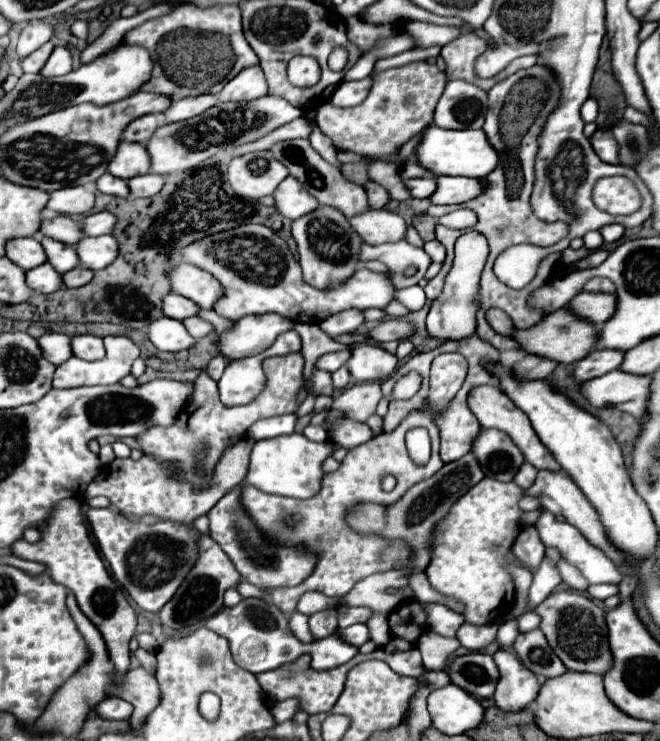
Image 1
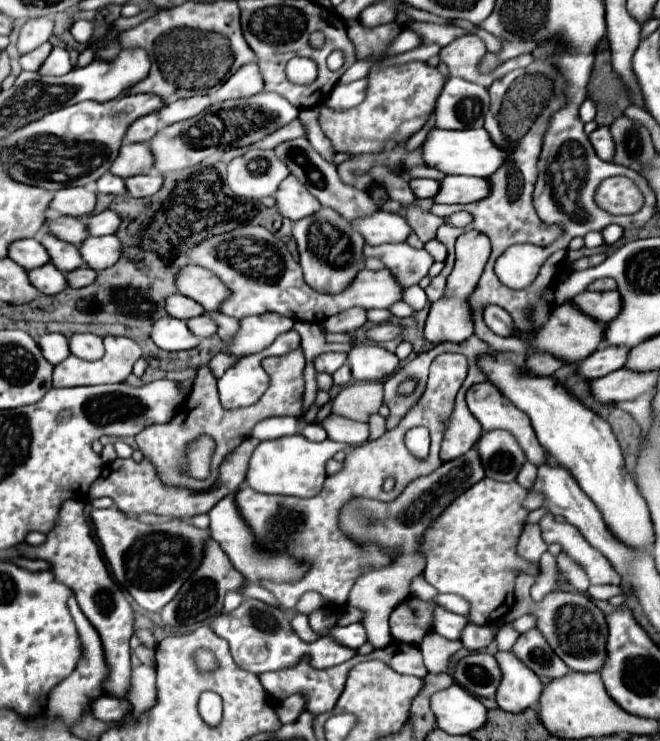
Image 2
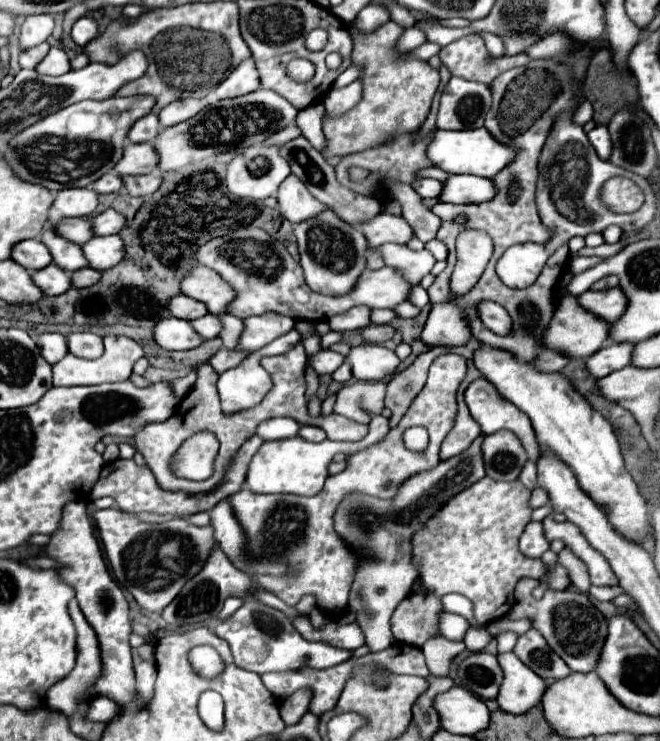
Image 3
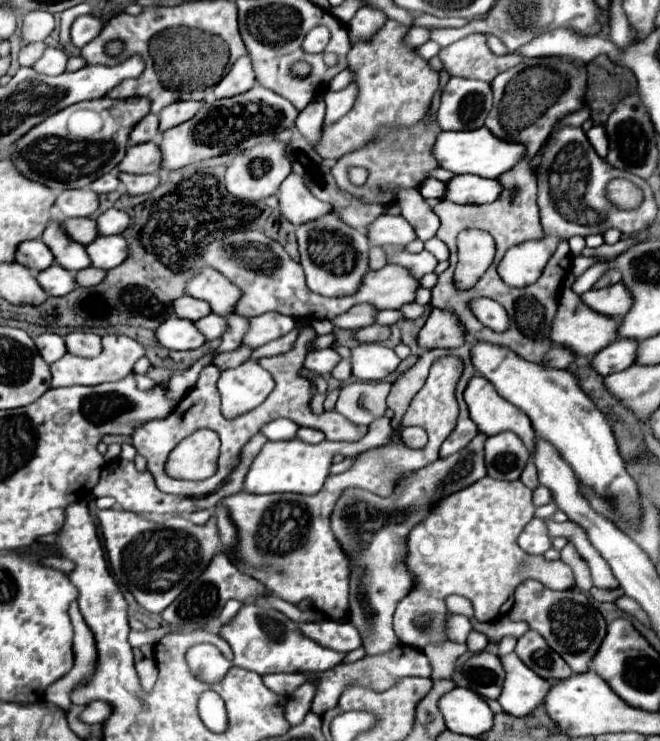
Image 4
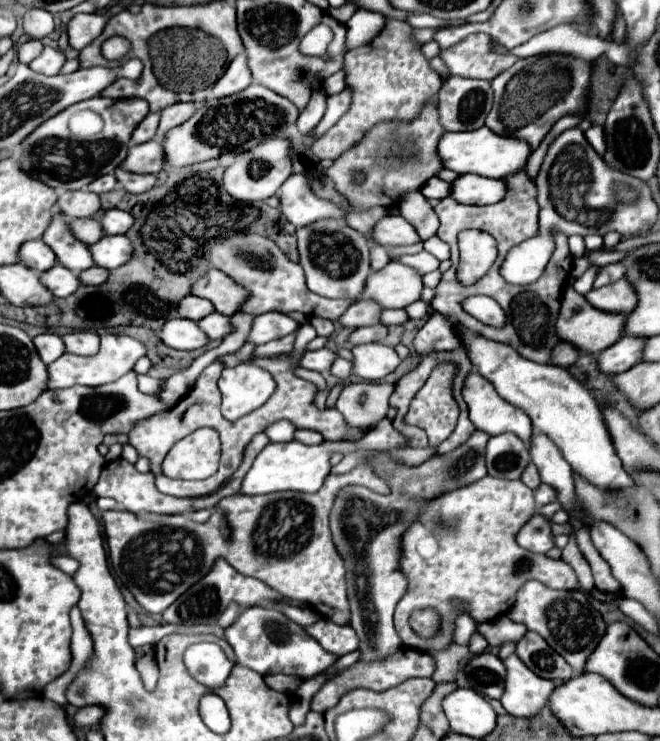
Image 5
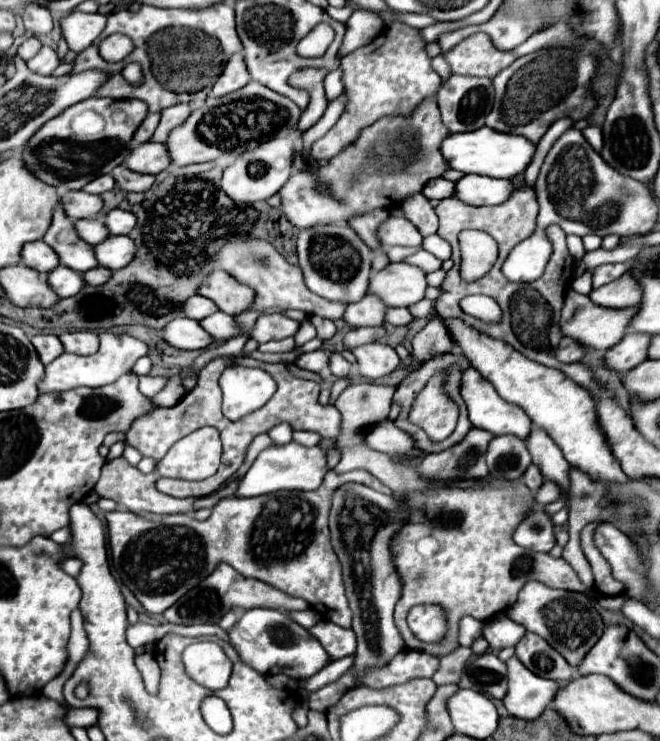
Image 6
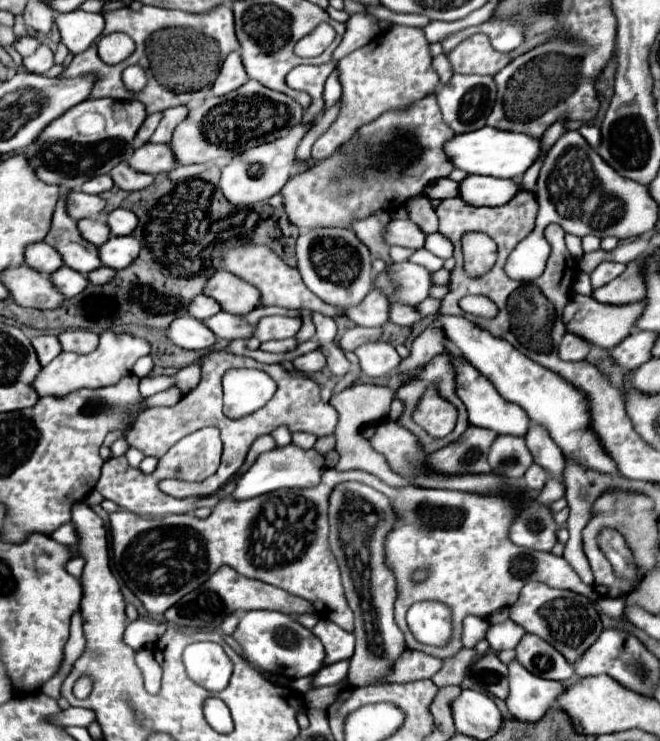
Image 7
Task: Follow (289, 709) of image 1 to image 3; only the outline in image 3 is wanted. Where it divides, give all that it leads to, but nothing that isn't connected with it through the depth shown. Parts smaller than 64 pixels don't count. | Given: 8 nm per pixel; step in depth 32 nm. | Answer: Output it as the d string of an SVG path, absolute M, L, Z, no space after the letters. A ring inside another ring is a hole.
M300 690L298 694L292 694L288 696L282 704L280 704L280 716L286 724L296 724L302 714L306 712L306 706L308 706L308 700L310 700L310 694L306 694L306 690Z

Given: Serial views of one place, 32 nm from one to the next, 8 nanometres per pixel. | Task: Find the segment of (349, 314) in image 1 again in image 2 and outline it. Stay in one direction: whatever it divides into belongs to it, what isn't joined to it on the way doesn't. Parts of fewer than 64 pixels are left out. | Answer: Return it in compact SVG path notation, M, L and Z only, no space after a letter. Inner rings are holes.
M352 308L340 314L334 314L322 322L326 332L354 332L366 322L366 310Z

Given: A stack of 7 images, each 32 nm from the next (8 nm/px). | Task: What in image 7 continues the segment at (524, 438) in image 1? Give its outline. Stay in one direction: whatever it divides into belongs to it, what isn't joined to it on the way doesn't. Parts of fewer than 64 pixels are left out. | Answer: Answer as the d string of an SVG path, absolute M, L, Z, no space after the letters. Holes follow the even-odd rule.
M456 358L454 364L456 364L456 372L458 372L458 396L466 404L468 418L470 418L470 424L472 426L488 428L488 430L494 430L496 434L512 434L512 436L524 436L528 432L530 418L526 416L526 412L518 404L506 402L502 396L498 396L496 394L496 388L492 386L492 382L488 378L484 378L466 360Z

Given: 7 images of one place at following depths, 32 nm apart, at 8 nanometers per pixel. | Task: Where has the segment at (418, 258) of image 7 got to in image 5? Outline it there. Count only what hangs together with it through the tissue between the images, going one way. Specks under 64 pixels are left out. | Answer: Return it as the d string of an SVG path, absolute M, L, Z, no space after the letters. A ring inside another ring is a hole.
M422 250L422 252L418 252L418 254L398 256L396 262L402 262L402 264L418 270L420 276L424 276L424 274L428 274L428 272L434 272L434 270L438 268L438 264L440 264L440 262L438 262L430 252L426 252L426 250Z

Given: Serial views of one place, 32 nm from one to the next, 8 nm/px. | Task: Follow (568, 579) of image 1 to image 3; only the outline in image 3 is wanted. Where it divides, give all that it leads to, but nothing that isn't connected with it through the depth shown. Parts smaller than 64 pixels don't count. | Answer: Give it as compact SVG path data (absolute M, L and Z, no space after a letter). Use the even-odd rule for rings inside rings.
M562 550L558 554L558 562L560 562L560 566L566 566L572 586L576 586L578 590L582 590L586 594L590 588L590 578L586 574L586 566L582 566L582 562L578 562L578 558L574 558L570 554L570 550Z

